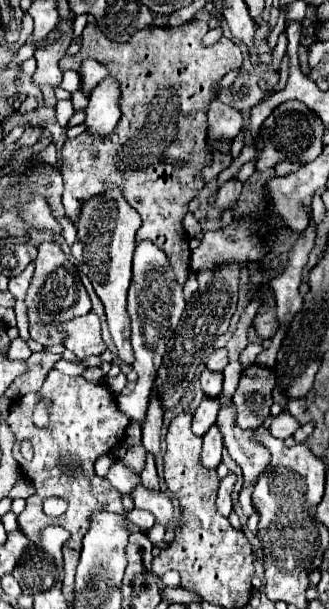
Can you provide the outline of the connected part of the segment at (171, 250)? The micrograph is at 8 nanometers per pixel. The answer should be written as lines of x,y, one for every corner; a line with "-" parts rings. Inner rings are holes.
194,19
174,29
148,27
144,31
138,31
128,43
114,43
98,29
98,25
86,25
82,33
82,49
76,55
64,57
60,61
62,71
68,69
78,71
86,57
96,57
108,69
108,73
120,81
120,89
122,89
122,99
120,99
122,117
118,121
118,127
112,131
112,135
108,135
106,139
98,139
98,135
82,133
74,139
68,139
62,147
60,169
64,175
62,203
66,209
66,217
74,223
86,199
106,189
120,189
126,201
142,217
138,241
150,239
152,243
158,243
158,247
162,247
162,251
170,259
170,265
176,273
176,281
182,285
190,271
190,245
188,245
188,235
182,227
182,219
188,211
188,203
196,199
204,187
202,169
212,161
212,155
206,149
206,129
208,129
206,113
210,101
214,99
212,89
226,73
240,67
242,63
242,53
238,45
226,37
220,37
220,41
216,41
210,47
202,47
202,37
206,33
208,33
208,23
-
170,159
184,159
186,165
184,167
170,165
168,163

